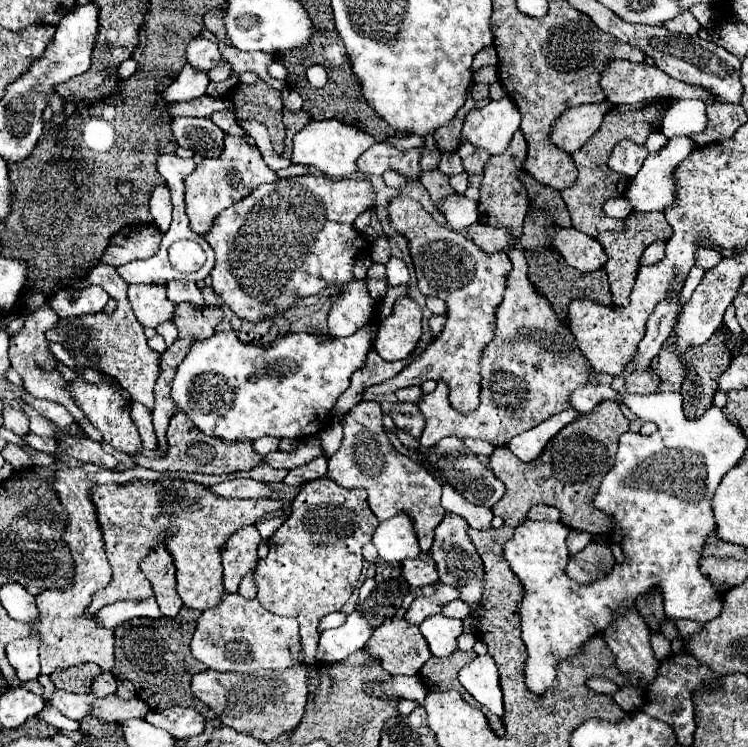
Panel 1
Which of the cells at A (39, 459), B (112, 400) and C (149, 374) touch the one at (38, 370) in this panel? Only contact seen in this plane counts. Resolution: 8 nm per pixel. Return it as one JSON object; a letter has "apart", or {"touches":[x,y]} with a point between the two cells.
{"A":"apart","B":{"touches":[83,412]},"C":{"touches":[47,330]}}

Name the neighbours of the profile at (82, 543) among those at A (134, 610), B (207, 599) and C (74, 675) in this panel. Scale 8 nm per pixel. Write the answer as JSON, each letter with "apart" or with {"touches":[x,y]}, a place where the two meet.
{"A":{"touches":[102,625]},"B":{"touches":[102,538]},"C":{"touches":[77,664]}}

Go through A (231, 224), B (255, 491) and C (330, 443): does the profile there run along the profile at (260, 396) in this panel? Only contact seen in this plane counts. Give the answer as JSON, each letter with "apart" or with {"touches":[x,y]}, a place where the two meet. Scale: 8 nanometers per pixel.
{"A":{"touches":[353,332]},"B":"apart","C":{"touches":[324,427]}}

